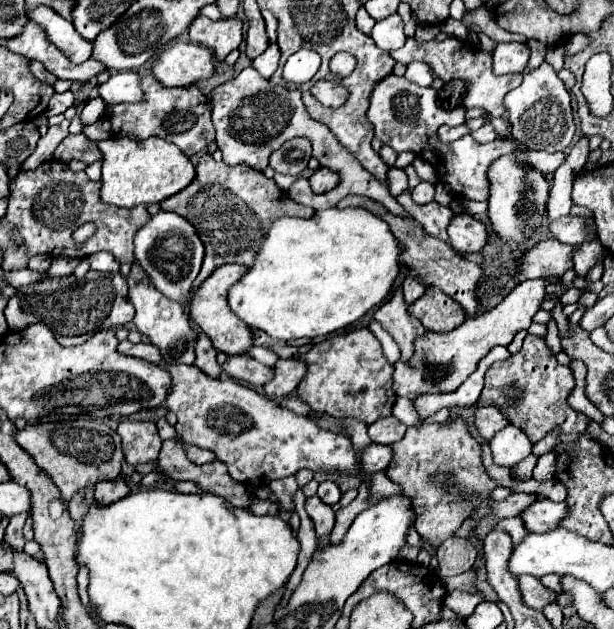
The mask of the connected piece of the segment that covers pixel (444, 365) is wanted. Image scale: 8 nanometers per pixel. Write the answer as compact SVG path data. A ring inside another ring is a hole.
M525 280L495 308L477 318L467 318L459 328L443 334L427 330L425 338L421 336L415 340L415 354L411 360L395 364L395 394L413 400L421 394L443 394L457 390L473 374L473 370L477 370L477 362L487 356L493 346L509 346L519 330L531 326L531 318L539 310L543 298L545 280Z

